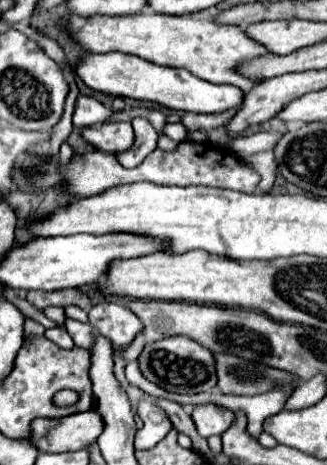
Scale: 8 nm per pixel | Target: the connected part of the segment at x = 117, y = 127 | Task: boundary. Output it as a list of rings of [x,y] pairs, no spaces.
[[[107,121],[97,127],[89,129],[79,129],[83,141],[87,141],[93,149],[105,151],[105,153],[123,153],[133,147],[133,129],[131,123],[121,123],[121,121]]]

